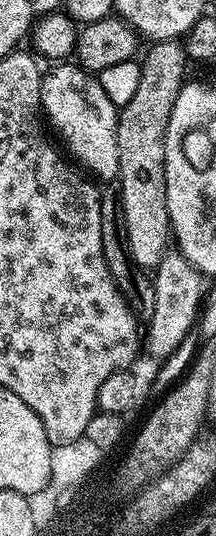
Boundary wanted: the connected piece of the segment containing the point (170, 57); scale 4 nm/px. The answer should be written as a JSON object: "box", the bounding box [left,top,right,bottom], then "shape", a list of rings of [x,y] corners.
{"box":[116,39,187,270],"shape":[[[180,39],[159,40],[148,46],[150,48],[146,50],[145,57],[143,52],[139,60],[141,73],[135,95],[117,114],[119,166],[116,179],[119,181],[121,194],[121,216],[125,219],[125,243],[129,246],[129,256],[142,270],[156,269],[157,263],[167,251],[168,242],[171,242],[171,225],[165,197],[165,131],[171,118],[171,110],[175,106],[175,98],[181,93],[181,86],[187,80],[186,45]]]}

